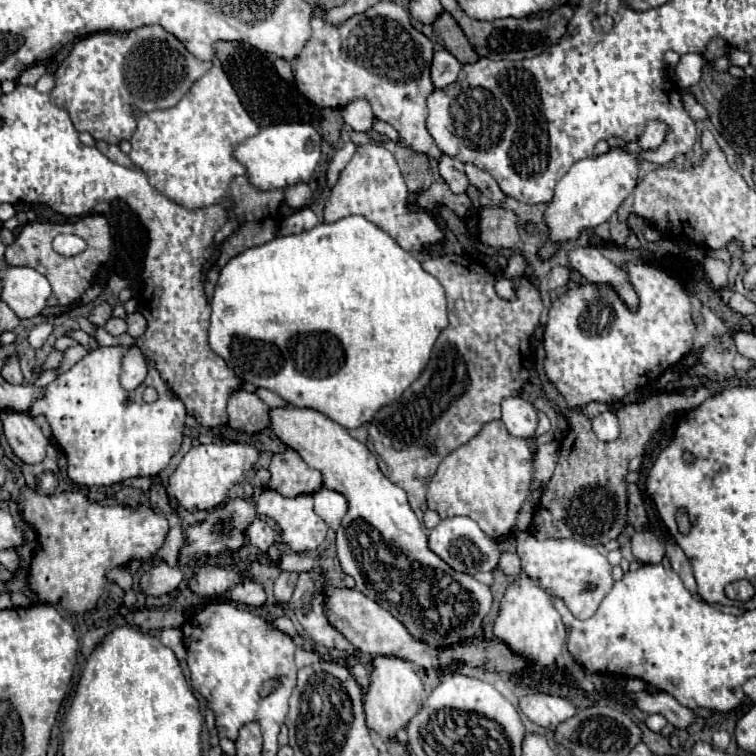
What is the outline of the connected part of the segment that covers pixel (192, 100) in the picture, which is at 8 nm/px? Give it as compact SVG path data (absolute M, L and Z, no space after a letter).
M213 63L211 71L207 71L207 75L197 79L191 85L191 91L187 91L187 95L175 107L145 113L137 121L137 129L131 137L133 149L131 149L129 157L137 167L141 167L141 171L149 177L149 183L153 187L159 189L169 199L173 199L175 203L181 203L189 209L209 207L209 205L231 207L229 183L233 181L233 177L245 173L245 167L233 157L233 149L237 147L237 143L257 135L257 131L259 129L257 129L255 121L243 109L235 89L231 87L231 83L229 83L227 75L223 73L221 65Z

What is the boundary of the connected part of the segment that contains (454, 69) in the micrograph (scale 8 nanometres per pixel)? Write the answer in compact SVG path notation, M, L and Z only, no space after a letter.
M445 49L437 51L431 63L431 79L437 89L451 85L461 71L461 63Z

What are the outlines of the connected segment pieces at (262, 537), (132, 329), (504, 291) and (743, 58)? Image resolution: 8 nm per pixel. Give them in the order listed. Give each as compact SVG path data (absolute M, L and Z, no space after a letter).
M257 517L251 527L247 527L247 539L251 541L251 545L259 547L261 551L267 551L267 547L275 543L275 531L263 519Z
M131 313L129 317L127 317L127 325L129 325L129 329L127 329L127 333L131 335L131 337L139 337L139 335L143 335L145 333L145 317L141 315L141 313Z
M503 279L495 285L497 293L503 297L503 299L513 299L515 297L515 281L509 281L509 279Z
M729 49L727 57L729 57L729 65L737 65L737 67L747 67L749 65L749 55L745 51Z

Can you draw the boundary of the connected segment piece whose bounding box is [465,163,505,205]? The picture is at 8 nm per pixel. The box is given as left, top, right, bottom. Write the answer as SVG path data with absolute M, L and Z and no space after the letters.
M465 163L465 173L467 173L471 185L475 185L475 187L477 187L485 197L489 197L493 203L499 205L499 203L505 201L505 193L499 189L497 181L495 181L489 173L477 169L477 167L471 165L471 163Z

